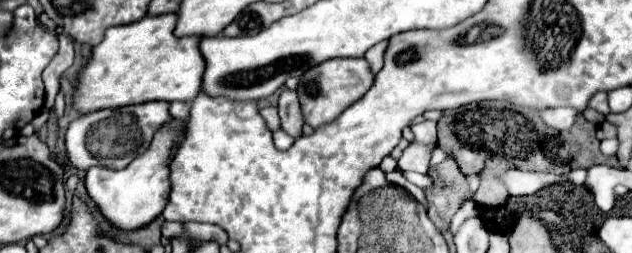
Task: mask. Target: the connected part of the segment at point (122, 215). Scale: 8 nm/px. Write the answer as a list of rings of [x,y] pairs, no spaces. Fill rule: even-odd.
[[[171,119],[155,133],[149,149],[143,155],[135,157],[125,169],[115,171],[105,167],[91,167],[87,171],[87,177],[85,177],[87,191],[93,197],[93,201],[99,205],[101,213],[115,227],[139,229],[161,215],[171,191],[171,181],[169,181],[171,153],[173,153],[173,147],[183,143],[183,139],[185,139],[185,121]],[[181,123],[183,123],[183,135],[181,135]]]

